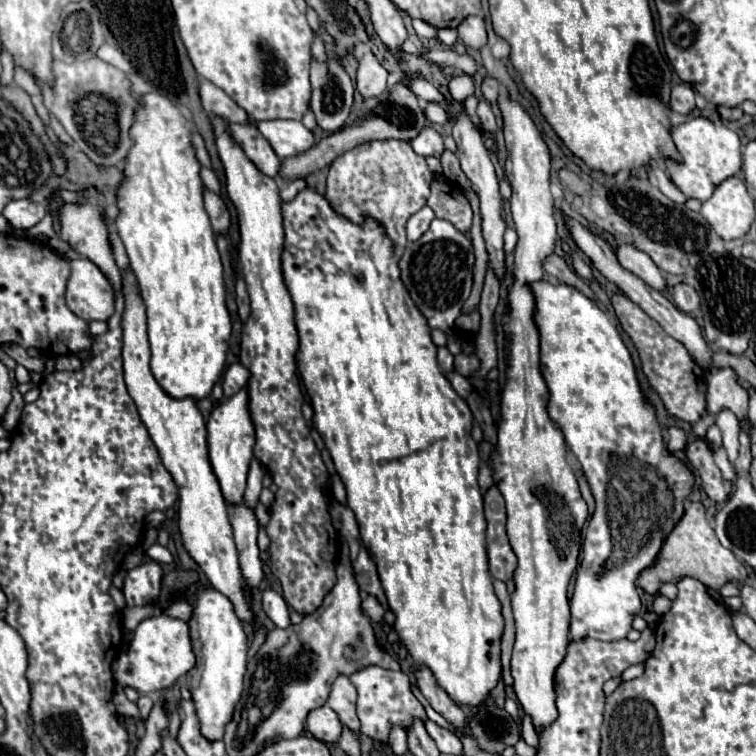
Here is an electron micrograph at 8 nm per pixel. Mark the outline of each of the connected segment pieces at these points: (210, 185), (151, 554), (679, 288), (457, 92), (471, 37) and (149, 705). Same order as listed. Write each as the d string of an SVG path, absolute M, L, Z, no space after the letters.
M201 167L201 177L203 179L203 183L205 187L212 192L220 195L220 183L215 175L215 173L206 167Z
M158 543L153 544L146 551L146 555L153 561L157 561L163 564L169 564L173 562L173 556L170 551Z
M679 283L679 285L671 287L671 297L673 297L673 303L677 305L677 309L681 309L685 313L695 311L695 307L699 305L697 291L687 283Z
M461 75L461 77L455 77L451 79L449 83L449 91L451 91L451 97L459 103L463 103L463 99L467 95L473 95L475 93L475 85L473 85L473 77L469 75Z
M469 17L465 19L459 27L459 39L469 45L471 49L481 49L487 43L487 35L485 35L485 23L483 17Z
M141 695L141 697L139 697L139 701L137 701L137 705L139 705L141 723L145 723L145 721L147 721L147 717L149 717L149 713L151 713L151 709L153 709L153 699L151 699L149 695Z

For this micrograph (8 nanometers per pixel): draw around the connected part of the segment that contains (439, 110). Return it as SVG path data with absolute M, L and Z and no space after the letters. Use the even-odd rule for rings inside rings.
M429 103L429 105L425 105L425 115L427 115L433 123L439 123L439 125L445 125L445 123L449 121L447 113L445 113L443 107L437 105L437 103Z

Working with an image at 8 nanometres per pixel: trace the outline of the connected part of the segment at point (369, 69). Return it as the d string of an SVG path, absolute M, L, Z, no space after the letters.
M363 49L359 57L359 69L357 69L357 89L363 97L375 97L381 95L387 87L389 71L383 67L383 63L375 57L371 49Z

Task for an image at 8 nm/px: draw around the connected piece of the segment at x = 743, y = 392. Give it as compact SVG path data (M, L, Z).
M713 369L707 373L707 411L717 415L723 409L733 411L739 419L745 419L749 403L747 389L739 383L733 369Z

